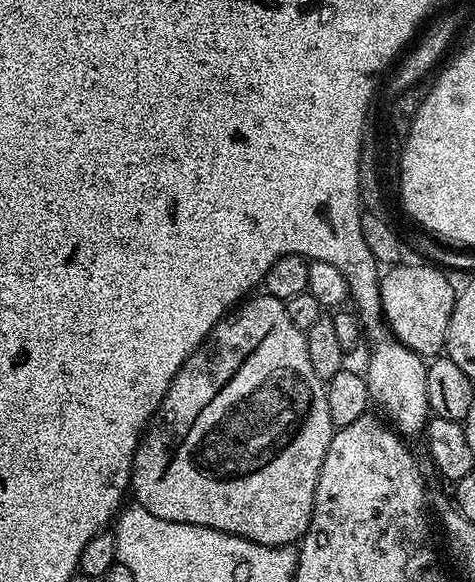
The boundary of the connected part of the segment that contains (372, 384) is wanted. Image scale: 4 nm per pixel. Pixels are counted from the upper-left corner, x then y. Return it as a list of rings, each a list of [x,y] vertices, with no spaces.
[[[390,334],[384,336],[384,340],[379,340],[372,346],[371,357],[367,360],[367,372],[365,371],[367,388],[371,391],[372,401],[383,407],[382,415],[404,437],[412,438],[411,436],[417,435],[418,432],[420,435],[424,431],[431,412],[427,393],[427,364],[424,357],[406,348],[394,336]]]

